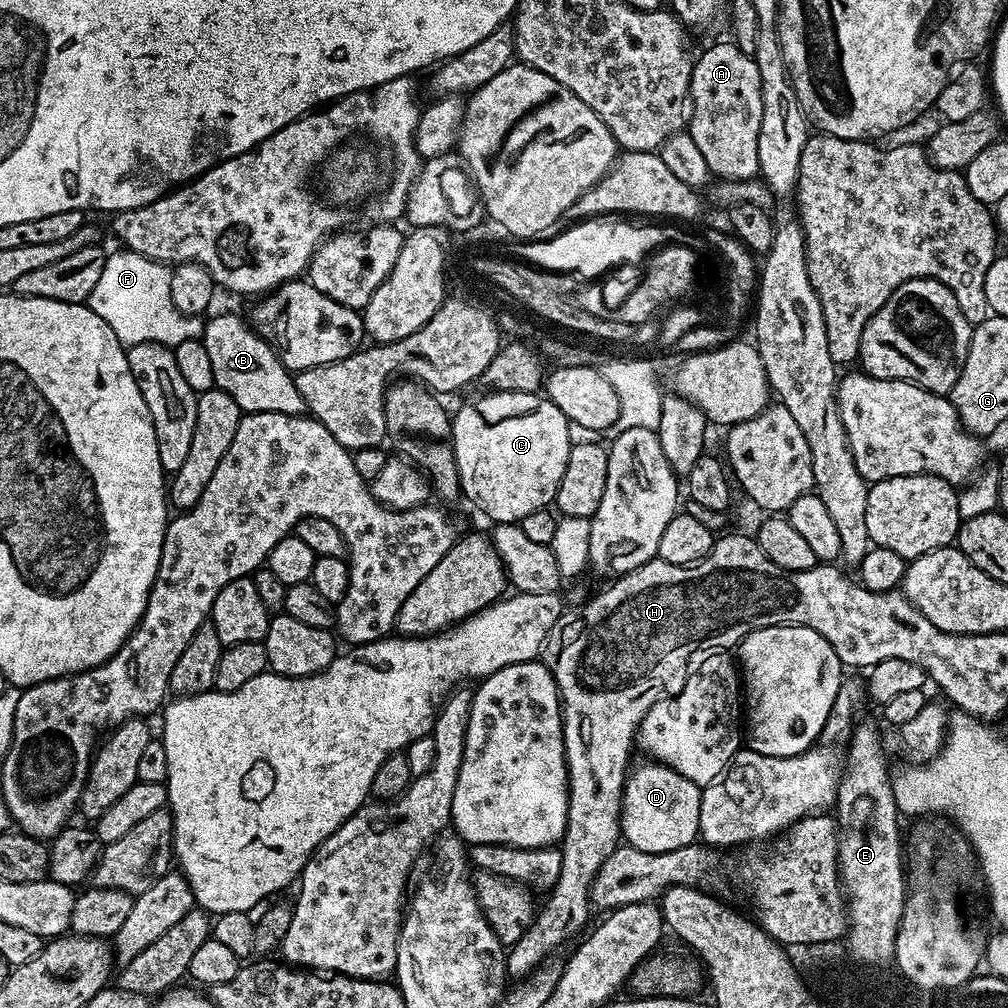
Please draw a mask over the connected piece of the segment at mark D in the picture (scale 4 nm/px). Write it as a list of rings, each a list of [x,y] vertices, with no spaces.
[[[659,762],[644,764],[624,782],[620,831],[629,845],[643,852],[669,852],[693,843],[700,831],[701,785]]]

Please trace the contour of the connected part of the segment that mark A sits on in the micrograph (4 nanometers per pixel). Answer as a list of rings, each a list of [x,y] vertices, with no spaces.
[[[735,42],[728,44],[712,44],[701,56],[695,57],[692,65],[692,77],[690,78],[690,115],[686,120],[686,130],[694,138],[698,151],[702,158],[706,158],[706,166],[712,172],[713,177],[720,180],[755,180],[760,176],[760,163],[758,162],[758,134],[762,130],[762,82],[758,78],[758,66],[755,59],[749,53],[744,52]]]

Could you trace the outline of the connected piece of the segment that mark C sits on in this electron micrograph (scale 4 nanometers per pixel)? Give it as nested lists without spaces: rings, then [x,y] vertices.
[[[494,392],[461,406],[452,416],[452,449],[460,475],[463,499],[481,508],[496,524],[515,524],[534,510],[548,508],[555,501],[562,470],[574,437],[568,433],[570,421],[547,395],[535,392]]]

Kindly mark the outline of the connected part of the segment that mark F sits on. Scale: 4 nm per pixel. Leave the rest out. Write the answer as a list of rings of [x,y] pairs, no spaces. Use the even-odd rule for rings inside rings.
[[[127,250],[108,252],[106,266],[102,266],[102,278],[94,285],[90,307],[123,344],[125,349],[136,344],[150,342],[175,346],[187,340],[199,340],[204,334],[205,321],[199,316],[184,316],[174,306],[170,296],[172,268],[151,260],[137,252]]]

